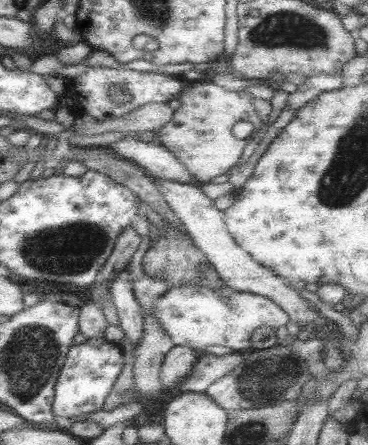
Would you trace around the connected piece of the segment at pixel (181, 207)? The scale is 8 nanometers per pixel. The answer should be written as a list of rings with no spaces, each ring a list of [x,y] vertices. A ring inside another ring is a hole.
[[[150,176],[150,178],[157,184],[166,204],[171,206],[174,214],[184,225],[187,236],[192,239],[194,246],[204,253],[225,286],[236,291],[254,293],[269,298],[289,314],[290,322],[297,322],[301,329],[313,321],[316,321],[317,324],[324,324],[321,319],[318,319],[318,314],[323,319],[328,318],[322,315],[320,311],[316,312],[313,309],[313,304],[300,297],[300,291],[292,289],[286,278],[254,262],[245,250],[237,246],[235,240],[227,233],[222,211],[214,205],[214,201],[207,198],[201,187],[162,180],[154,176]]]

